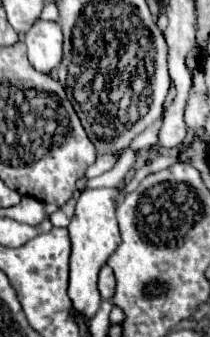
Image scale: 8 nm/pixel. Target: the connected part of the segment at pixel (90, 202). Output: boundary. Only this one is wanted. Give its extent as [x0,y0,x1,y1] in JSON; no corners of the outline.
[68,189,120,319]

